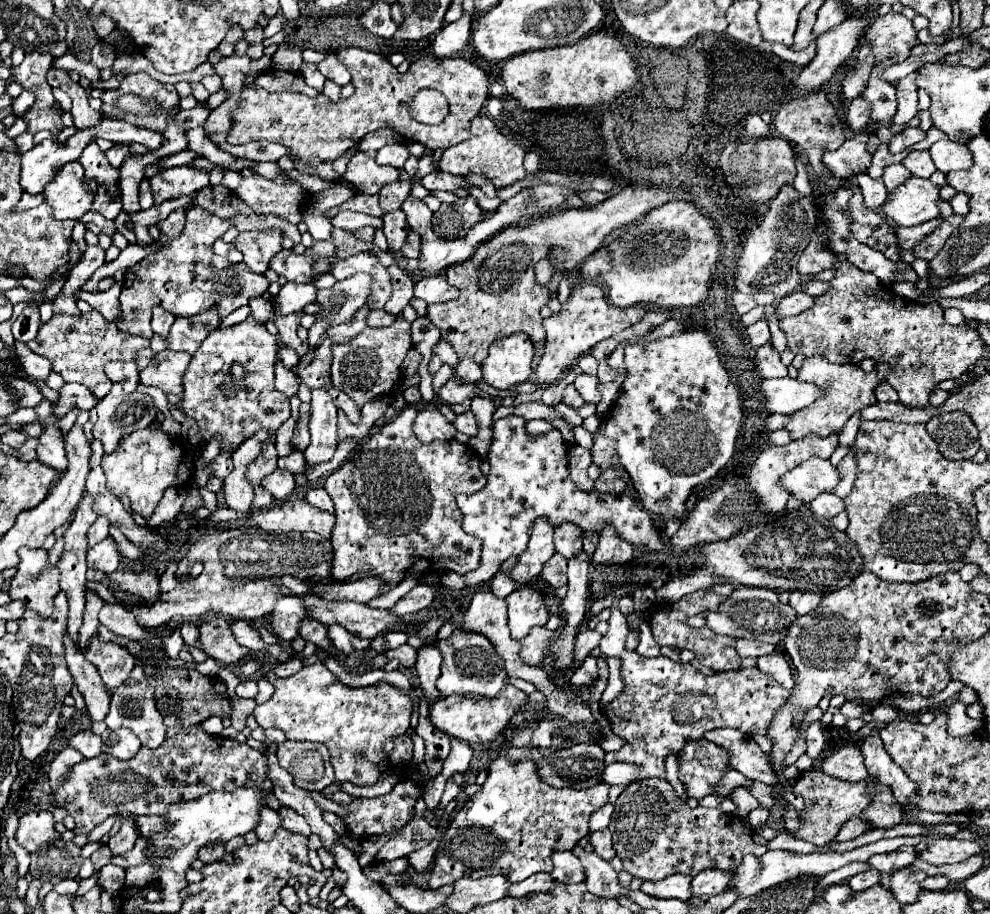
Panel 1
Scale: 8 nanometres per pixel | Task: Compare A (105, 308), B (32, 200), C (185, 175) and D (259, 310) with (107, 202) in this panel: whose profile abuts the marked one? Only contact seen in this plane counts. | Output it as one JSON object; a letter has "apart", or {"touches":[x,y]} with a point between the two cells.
{"A":"apart","B":"apart","C":"apart","D":"apart"}

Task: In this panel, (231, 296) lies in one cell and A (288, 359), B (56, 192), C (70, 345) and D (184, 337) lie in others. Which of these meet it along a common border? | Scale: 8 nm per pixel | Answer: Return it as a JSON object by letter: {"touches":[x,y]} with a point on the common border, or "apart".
{"A":"apart","B":"apart","C":{"touches":[129,333]},"D":{"touches":[202,312]}}

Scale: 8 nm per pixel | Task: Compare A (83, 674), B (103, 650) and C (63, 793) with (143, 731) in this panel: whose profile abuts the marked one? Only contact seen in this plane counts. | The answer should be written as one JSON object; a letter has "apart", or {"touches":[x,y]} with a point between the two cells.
{"A":{"touches":[109,705]},"B":{"touches":[125,679]},"C":{"touches":[154,748]}}

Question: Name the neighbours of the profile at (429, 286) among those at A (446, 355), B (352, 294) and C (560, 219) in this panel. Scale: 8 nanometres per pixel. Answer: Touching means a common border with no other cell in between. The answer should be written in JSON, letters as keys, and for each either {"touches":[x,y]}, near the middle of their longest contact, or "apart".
{"A":"apart","B":"apart","C":{"touches":[451,286]}}

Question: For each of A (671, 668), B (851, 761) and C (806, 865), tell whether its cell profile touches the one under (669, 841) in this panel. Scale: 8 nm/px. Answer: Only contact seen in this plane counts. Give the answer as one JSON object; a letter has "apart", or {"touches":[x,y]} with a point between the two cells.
{"A":{"touches":[650,778]},"B":"apart","C":{"touches":[744,856]}}

